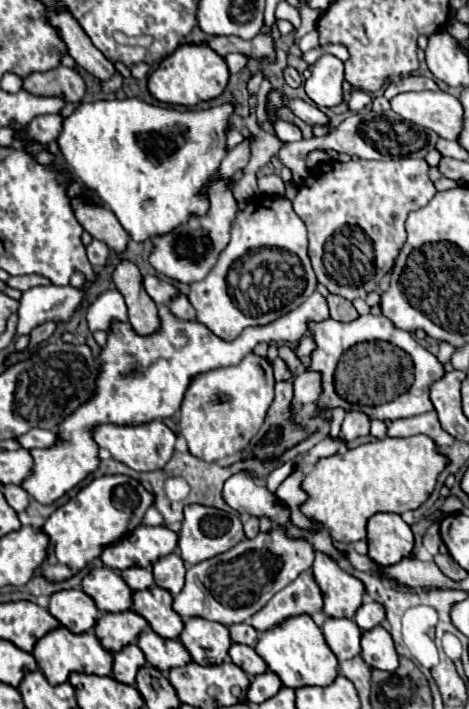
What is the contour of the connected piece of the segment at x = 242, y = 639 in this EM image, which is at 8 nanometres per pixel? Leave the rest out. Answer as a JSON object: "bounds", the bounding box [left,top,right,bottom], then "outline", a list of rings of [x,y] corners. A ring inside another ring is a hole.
{"bounds":[228,622,258,648],"outline":[[[248,622],[232,624],[228,630],[230,630],[232,642],[236,642],[236,644],[246,644],[246,646],[252,646],[254,648],[256,642],[258,642],[258,632]]]}

